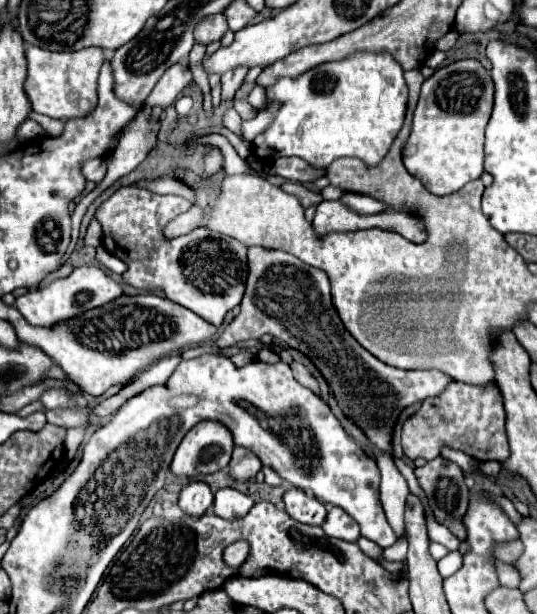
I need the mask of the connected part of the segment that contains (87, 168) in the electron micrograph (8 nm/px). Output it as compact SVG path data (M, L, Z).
M95 158L95 160L87 160L85 166L83 166L83 174L89 182L95 182L99 184L103 178L105 178L105 172L107 172L107 166L105 166L105 160L101 158Z

